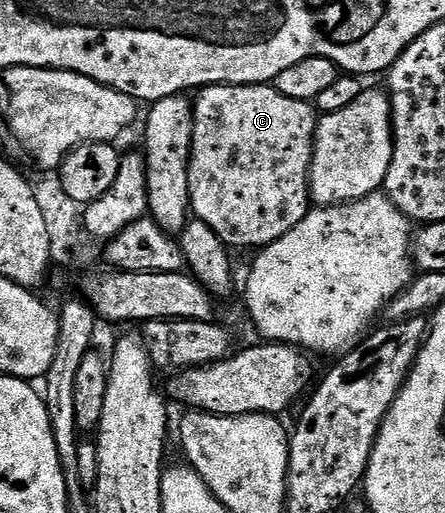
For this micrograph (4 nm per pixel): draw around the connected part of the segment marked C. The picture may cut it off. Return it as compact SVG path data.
M218 83L194 96L195 128L189 161L189 197L194 218L205 221L228 248L262 249L307 215L311 202L311 158L317 111L311 103L285 97L273 85Z

